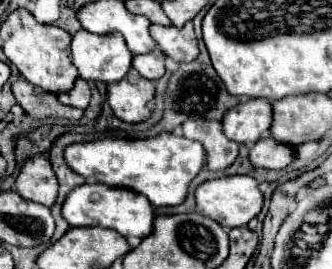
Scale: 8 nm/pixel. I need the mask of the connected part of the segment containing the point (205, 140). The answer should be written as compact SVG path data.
M186 120L182 124L184 136L190 140L198 140L208 154L208 168L210 170L226 170L234 164L238 156L238 144L228 140L222 132L220 120Z

